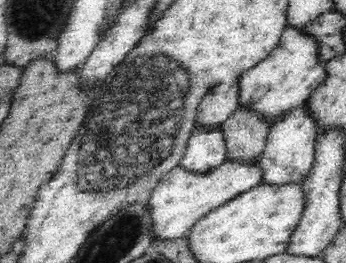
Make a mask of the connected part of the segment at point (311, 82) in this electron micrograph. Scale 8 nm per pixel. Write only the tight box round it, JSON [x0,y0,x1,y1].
[238,25,328,123]

